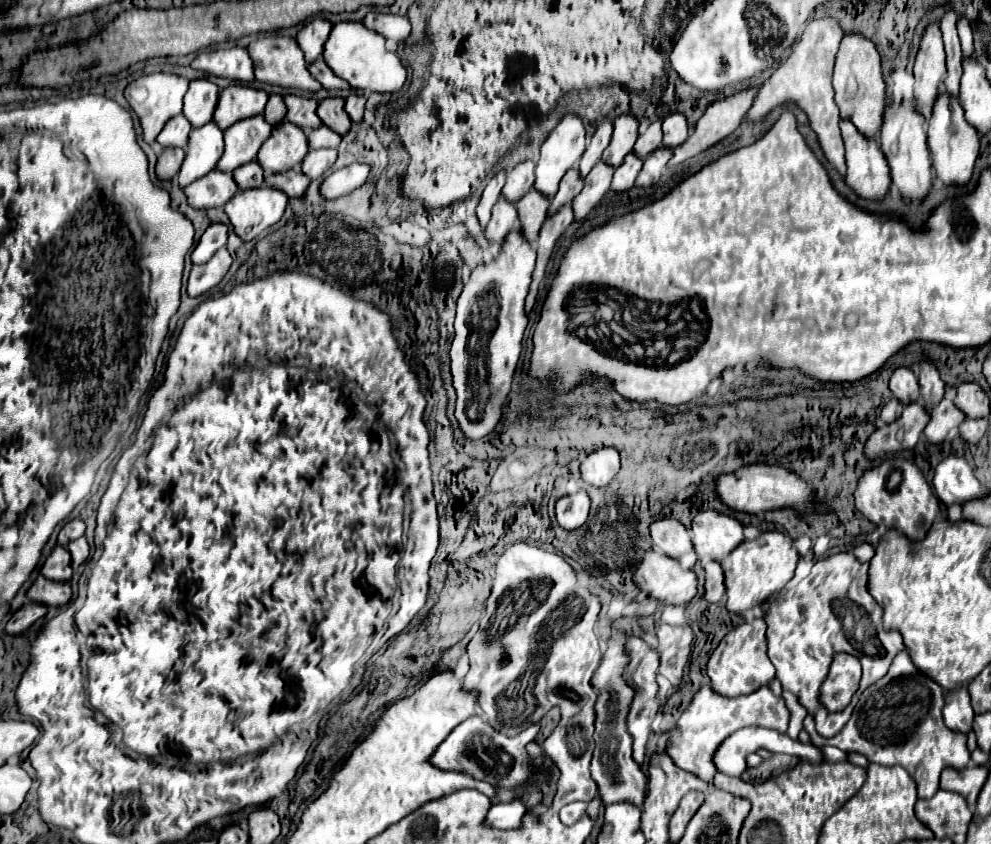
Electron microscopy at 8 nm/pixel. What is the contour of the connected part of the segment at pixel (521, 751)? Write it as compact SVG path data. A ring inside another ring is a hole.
M471 716L469 720L461 722L449 736L447 740L437 748L433 754L431 762L443 770L457 770L465 772L469 776L475 776L477 780L485 780L491 786L501 786L501 788L515 788L519 784L525 784L531 780L535 768L527 760L525 744L531 742L539 732L539 724L533 724L525 728L521 734L509 738L493 730L489 724L485 724L479 716Z

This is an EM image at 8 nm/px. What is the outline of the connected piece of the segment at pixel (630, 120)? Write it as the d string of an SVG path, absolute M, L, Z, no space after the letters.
M625 114L625 116L617 116L613 122L613 138L611 144L607 146L607 152L603 152L603 162L611 164L611 166L619 166L623 164L623 158L633 150L635 140L637 140L637 128L639 122L635 116Z

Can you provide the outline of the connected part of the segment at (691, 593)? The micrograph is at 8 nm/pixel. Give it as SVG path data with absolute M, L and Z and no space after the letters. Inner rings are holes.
M657 552L645 554L633 580L643 594L651 594L673 606L687 606L697 594L695 572L683 570L677 560Z

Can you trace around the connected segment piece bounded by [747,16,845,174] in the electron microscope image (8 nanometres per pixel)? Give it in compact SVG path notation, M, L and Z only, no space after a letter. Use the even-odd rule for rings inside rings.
M825 16L819 20L813 20L797 46L793 48L791 56L773 72L773 76L759 88L755 102L749 110L749 118L763 118L767 112L771 112L777 104L783 104L787 100L793 100L803 108L809 116L811 128L817 132L821 148L827 156L827 160L841 172L845 174L845 150L843 150L843 140L839 132L839 108L833 100L833 86L831 86L831 76L833 76L833 64L835 64L835 54L839 50L839 44L845 36L845 30L841 28L839 20Z

